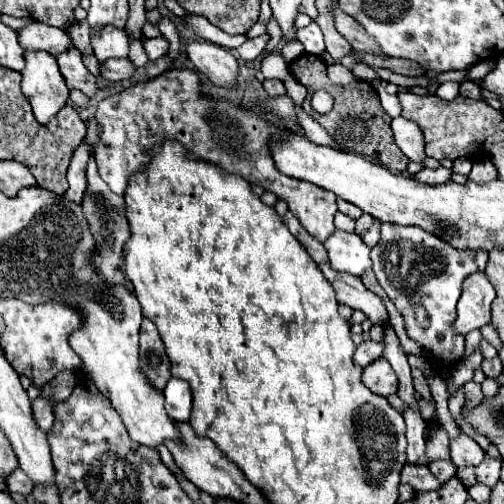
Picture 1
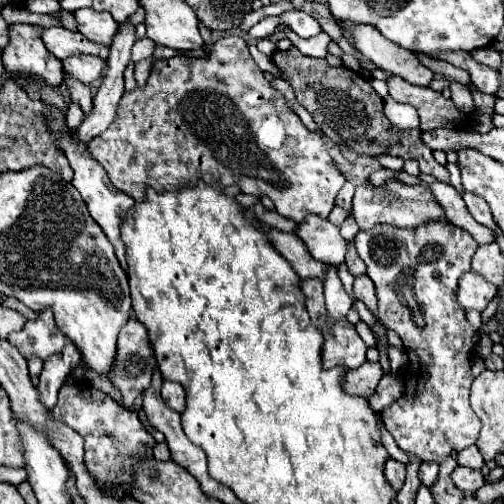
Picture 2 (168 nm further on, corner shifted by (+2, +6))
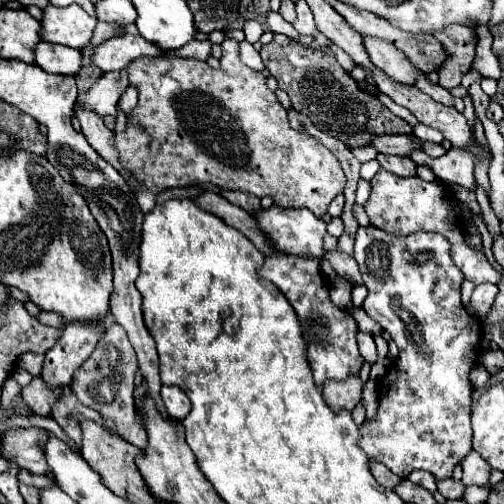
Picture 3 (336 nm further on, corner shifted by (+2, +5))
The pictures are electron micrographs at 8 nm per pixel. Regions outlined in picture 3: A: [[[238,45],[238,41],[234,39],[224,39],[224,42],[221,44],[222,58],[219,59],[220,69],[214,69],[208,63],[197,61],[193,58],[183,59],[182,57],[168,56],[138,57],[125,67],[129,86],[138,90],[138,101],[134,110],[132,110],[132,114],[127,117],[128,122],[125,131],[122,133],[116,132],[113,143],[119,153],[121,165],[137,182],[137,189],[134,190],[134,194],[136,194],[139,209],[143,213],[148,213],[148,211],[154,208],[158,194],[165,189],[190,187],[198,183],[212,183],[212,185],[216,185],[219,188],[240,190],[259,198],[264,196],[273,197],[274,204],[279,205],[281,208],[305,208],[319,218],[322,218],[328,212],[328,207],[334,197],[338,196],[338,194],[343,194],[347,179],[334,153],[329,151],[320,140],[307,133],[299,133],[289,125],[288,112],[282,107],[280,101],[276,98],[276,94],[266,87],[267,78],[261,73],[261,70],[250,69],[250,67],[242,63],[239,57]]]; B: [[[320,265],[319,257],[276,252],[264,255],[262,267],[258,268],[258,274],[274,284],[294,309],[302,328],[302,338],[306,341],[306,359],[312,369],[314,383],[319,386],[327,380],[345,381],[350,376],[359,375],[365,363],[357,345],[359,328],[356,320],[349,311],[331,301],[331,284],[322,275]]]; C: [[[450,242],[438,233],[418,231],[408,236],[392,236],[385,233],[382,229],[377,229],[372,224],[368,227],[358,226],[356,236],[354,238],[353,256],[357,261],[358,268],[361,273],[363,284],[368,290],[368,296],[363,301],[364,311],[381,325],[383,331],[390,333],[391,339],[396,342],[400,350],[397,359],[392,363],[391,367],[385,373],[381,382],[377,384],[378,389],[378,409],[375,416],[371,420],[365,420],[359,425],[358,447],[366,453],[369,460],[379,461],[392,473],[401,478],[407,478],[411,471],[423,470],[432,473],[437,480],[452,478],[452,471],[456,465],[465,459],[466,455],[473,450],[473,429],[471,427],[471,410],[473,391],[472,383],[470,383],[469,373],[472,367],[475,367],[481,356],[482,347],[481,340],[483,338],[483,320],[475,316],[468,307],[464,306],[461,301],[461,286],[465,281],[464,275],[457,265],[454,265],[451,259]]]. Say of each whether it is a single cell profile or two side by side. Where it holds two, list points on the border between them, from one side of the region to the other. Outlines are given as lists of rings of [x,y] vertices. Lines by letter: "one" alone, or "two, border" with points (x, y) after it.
A: one
B: one
C: one

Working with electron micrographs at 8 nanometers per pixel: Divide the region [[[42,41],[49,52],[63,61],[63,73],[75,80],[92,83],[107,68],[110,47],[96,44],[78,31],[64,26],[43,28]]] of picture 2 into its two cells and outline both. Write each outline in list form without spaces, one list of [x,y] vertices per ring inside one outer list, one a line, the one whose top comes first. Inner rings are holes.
[[[64,26],[43,28],[42,41],[46,48],[48,48],[48,51],[52,52],[60,61],[65,61],[71,56],[85,54],[107,60],[107,56],[110,53],[110,47],[96,44],[85,38],[80,32],[68,30]]]
[[[90,54],[71,56],[63,61],[63,73],[84,83],[100,78],[106,68],[107,60]]]

